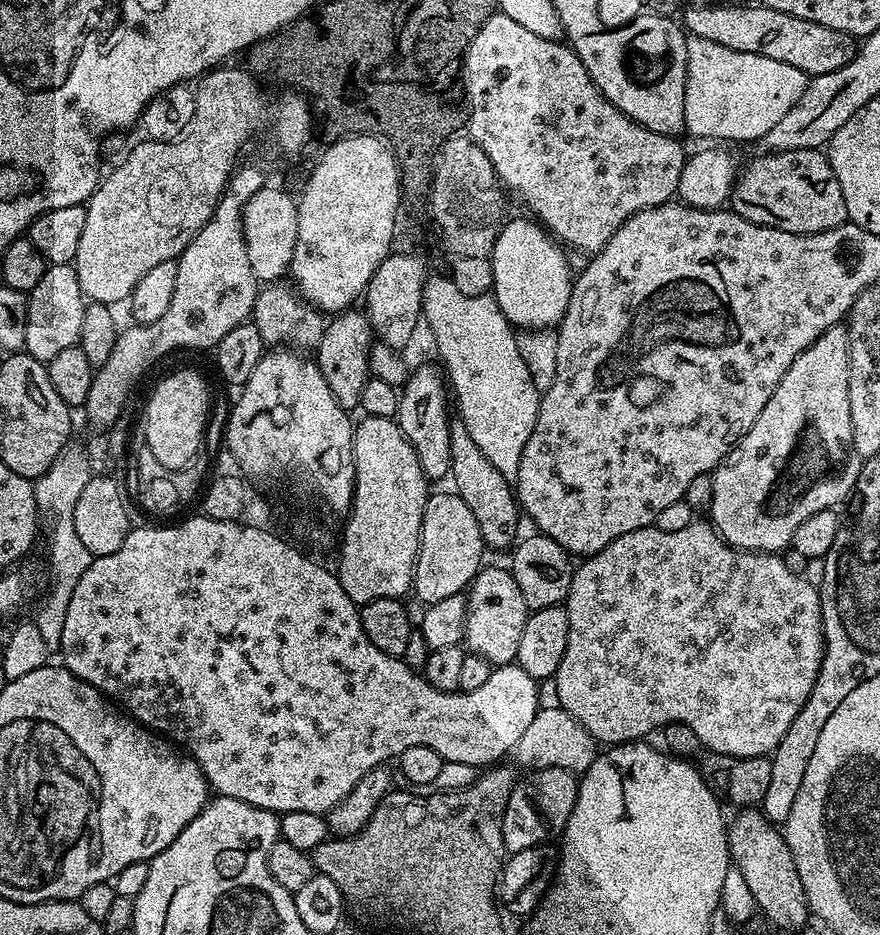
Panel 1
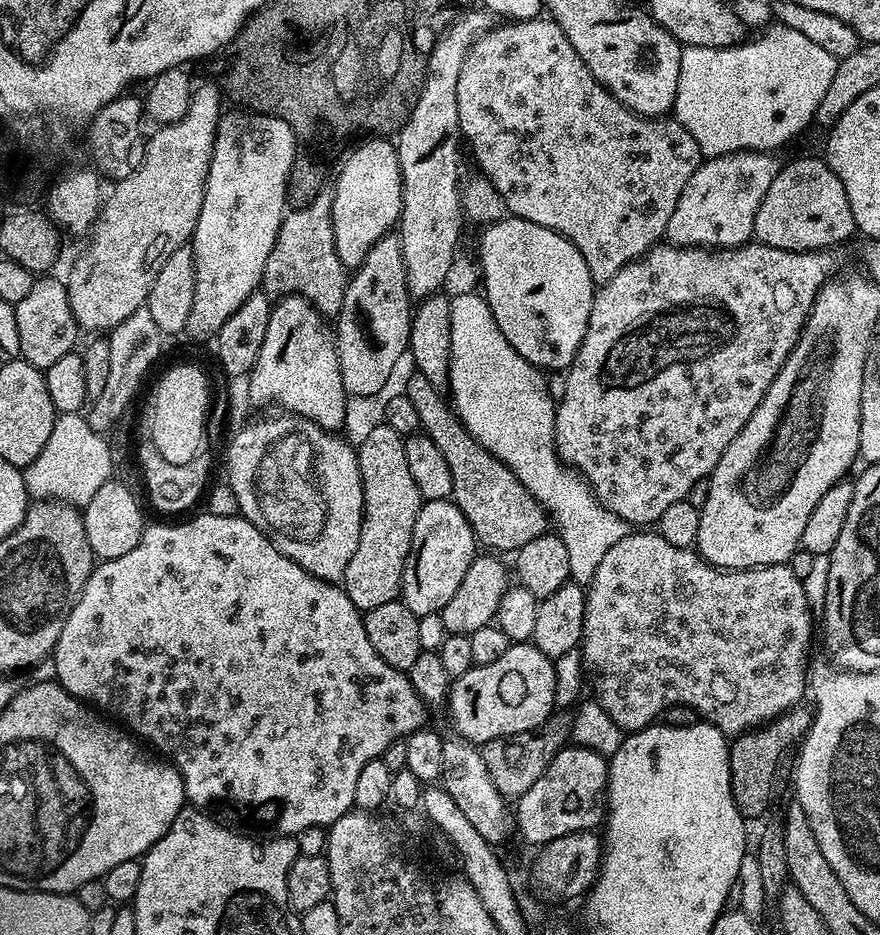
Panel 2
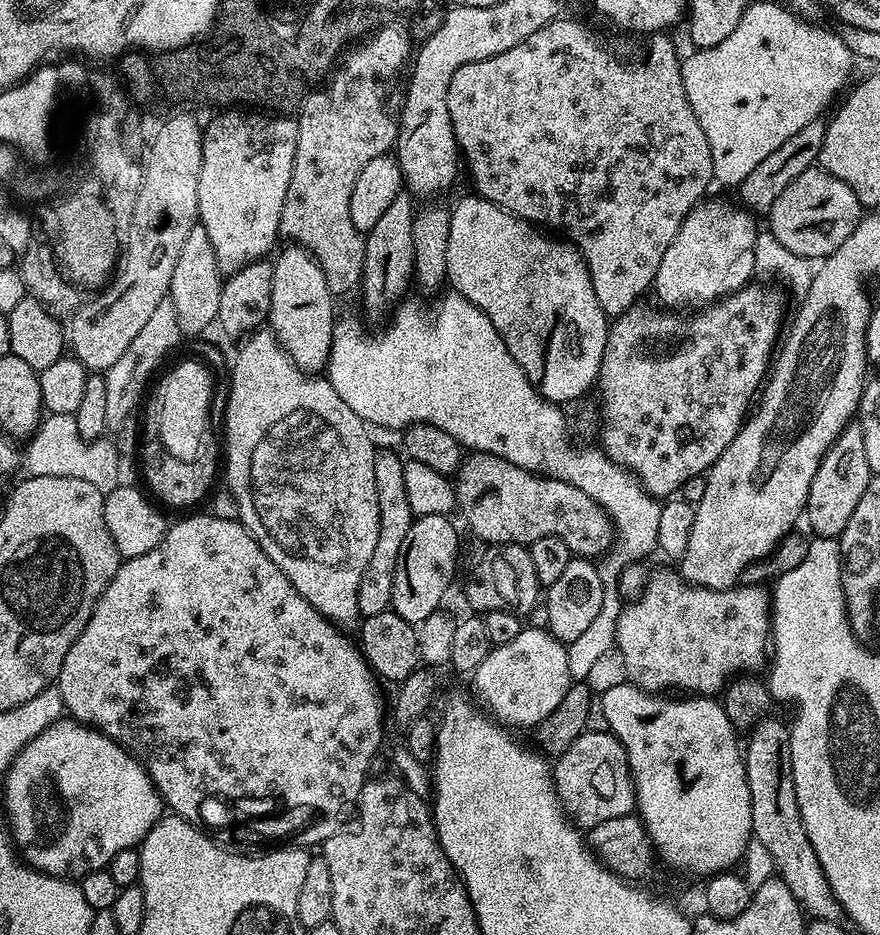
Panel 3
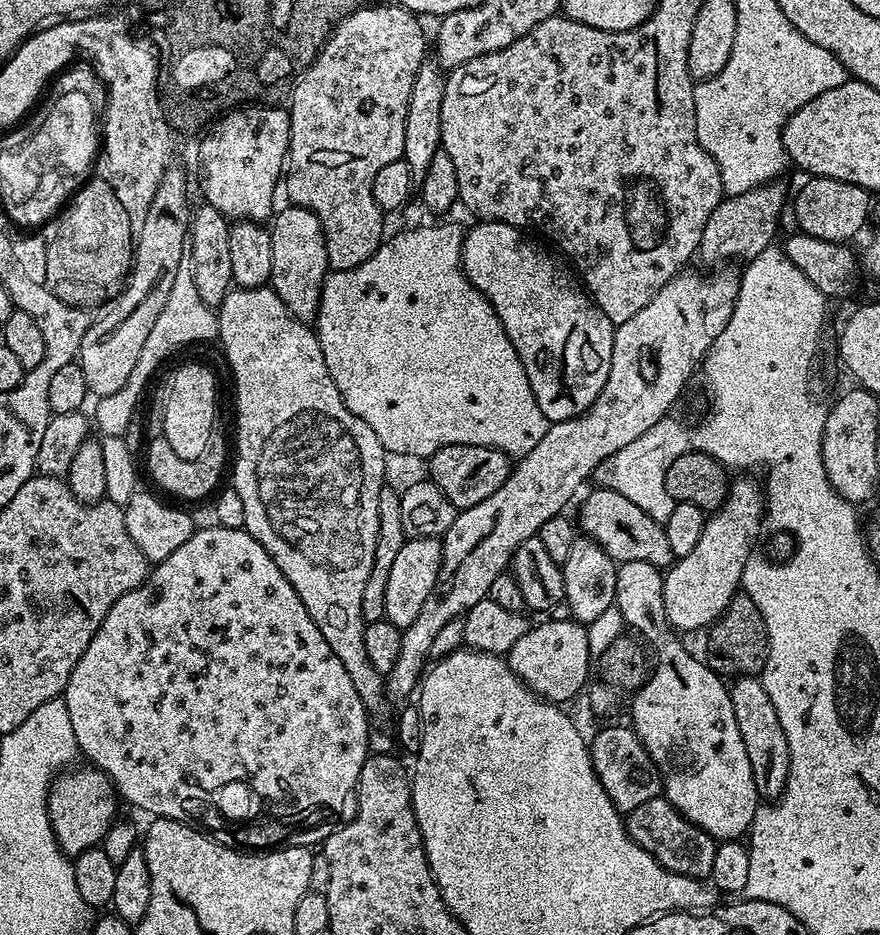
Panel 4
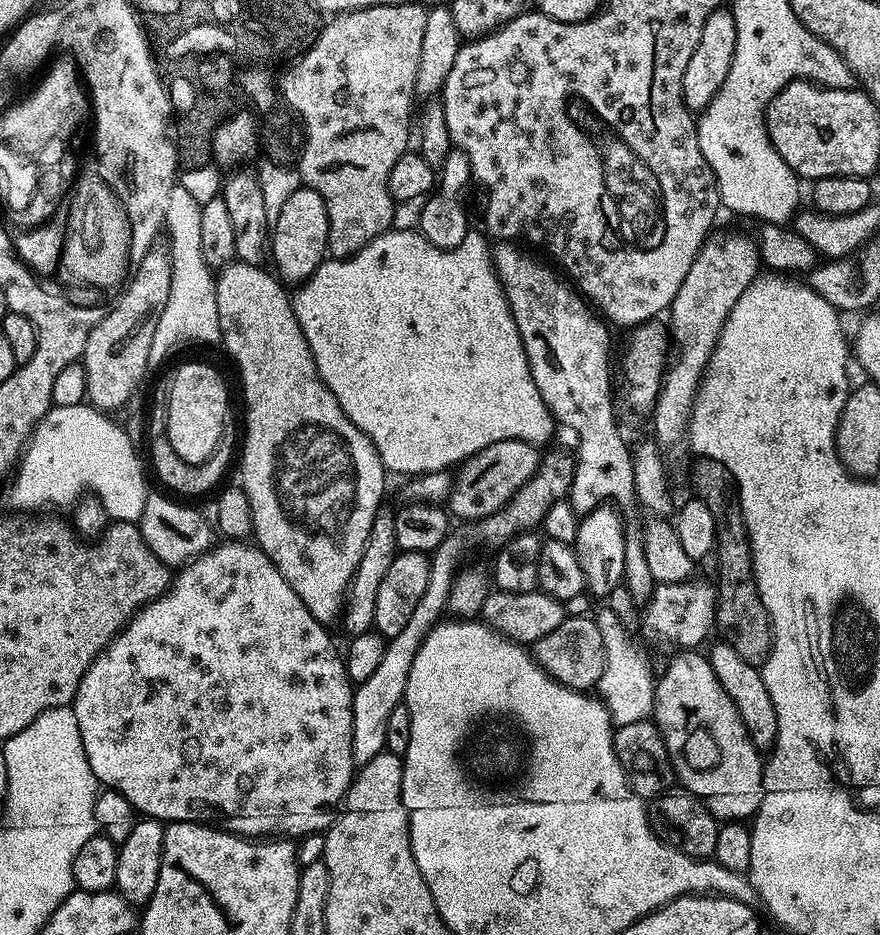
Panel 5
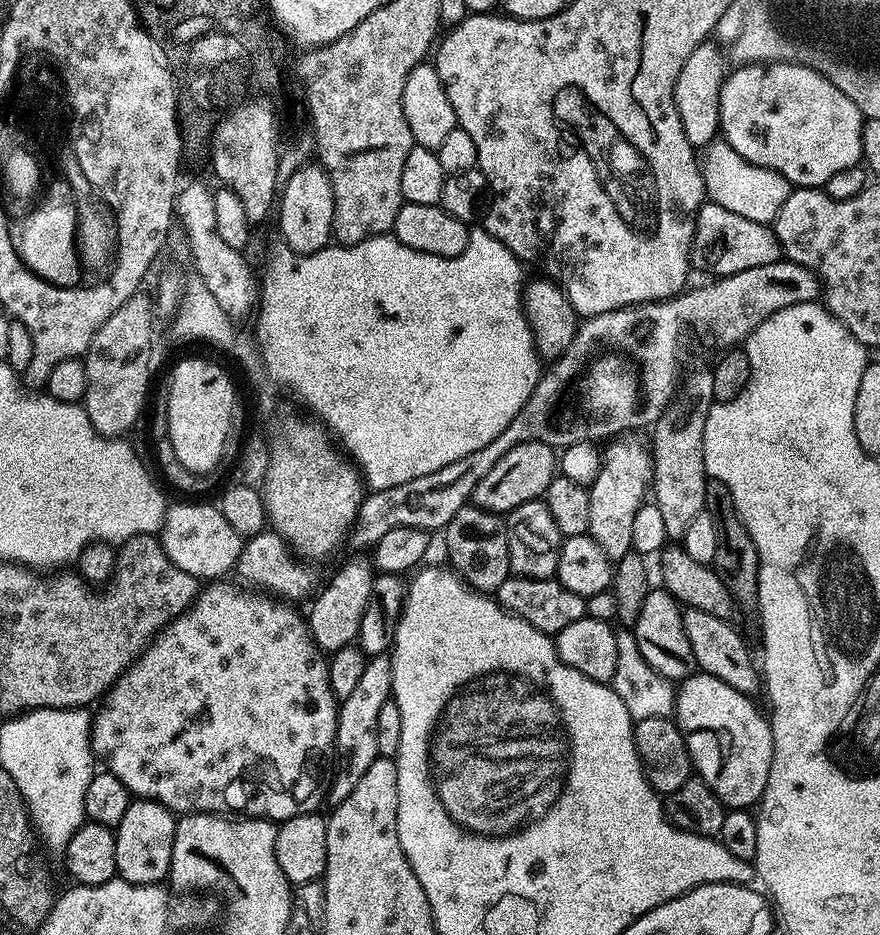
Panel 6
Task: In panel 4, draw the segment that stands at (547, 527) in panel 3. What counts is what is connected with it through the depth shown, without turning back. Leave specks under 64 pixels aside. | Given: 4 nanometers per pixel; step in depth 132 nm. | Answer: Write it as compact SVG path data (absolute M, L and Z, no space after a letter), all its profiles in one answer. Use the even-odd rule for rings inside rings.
M599 486L593 487L593 489L593 492L588 496L588 501L580 508L579 531L587 539L602 546L602 550L606 550L606 554L610 554L610 558L615 560L617 565L626 562L650 562L655 568L667 569L673 563L674 557L670 550L670 541L666 539L663 523L659 519L656 521L652 512L643 512L638 506L634 506L634 502L630 502L630 498L623 497L616 490Z

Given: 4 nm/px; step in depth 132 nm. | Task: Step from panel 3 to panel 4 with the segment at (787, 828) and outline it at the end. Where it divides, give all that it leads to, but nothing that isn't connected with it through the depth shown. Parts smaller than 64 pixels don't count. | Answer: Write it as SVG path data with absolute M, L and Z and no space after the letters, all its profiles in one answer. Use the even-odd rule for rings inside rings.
M738 676L731 681L728 693L734 706L734 719L738 721L738 730L742 733L742 743L746 745L746 754L750 754L750 770L754 770L754 786L765 801L775 802L780 799L786 786L788 767L790 766L790 750L786 746L786 734L782 731L782 722L778 722L778 714L774 710L774 702L770 702L770 694L766 694L763 679L755 676Z

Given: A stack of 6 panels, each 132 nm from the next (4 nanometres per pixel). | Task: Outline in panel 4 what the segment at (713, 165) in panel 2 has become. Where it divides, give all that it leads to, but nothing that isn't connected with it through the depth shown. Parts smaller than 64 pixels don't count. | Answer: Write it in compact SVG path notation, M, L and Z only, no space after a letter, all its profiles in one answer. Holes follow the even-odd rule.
M685 270L680 272L634 318L626 318L626 322L615 325L613 334L613 357L610 358L609 377L606 378L605 388L598 394L597 400L583 415L572 420L549 423L544 429L542 438L534 450L515 461L509 471L506 482L486 498L486 502L478 502L478 506L470 506L457 511L454 526L446 530L442 537L444 553L440 567L440 581L434 586L430 598L422 606L422 611L410 626L406 626L400 634L402 650L398 652L398 662L394 670L386 674L388 694L393 701L404 700L408 695L417 691L426 665L430 660L430 646L435 636L446 626L446 622L459 620L474 602L485 599L494 586L494 578L505 575L512 555L522 542L532 536L540 535L540 527L550 518L561 515L564 507L572 500L572 495L583 486L595 473L596 467L604 460L609 460L614 453L622 450L634 438L642 438L650 426L657 424L663 416L673 411L676 399L684 392L692 371L701 367L705 354L710 346L726 330L726 322L730 322L730 314L734 314L734 306L740 289L740 276L737 273L716 270L713 276L703 276L700 272Z

